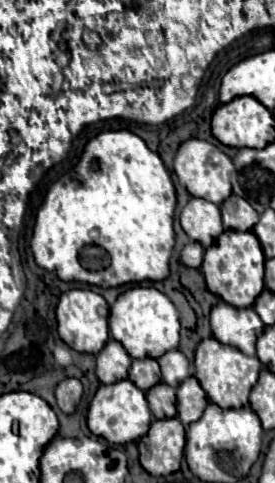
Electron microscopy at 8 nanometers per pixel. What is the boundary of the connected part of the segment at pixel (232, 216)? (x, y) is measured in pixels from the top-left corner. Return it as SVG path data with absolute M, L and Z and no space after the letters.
M231 195L221 203L221 215L225 229L237 229L237 231L249 231L259 221L257 211L237 195Z

